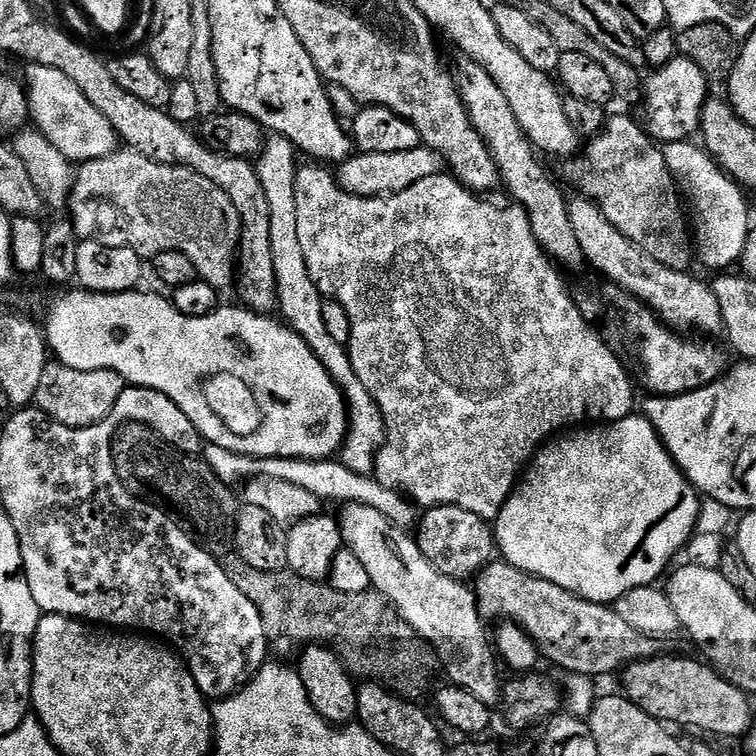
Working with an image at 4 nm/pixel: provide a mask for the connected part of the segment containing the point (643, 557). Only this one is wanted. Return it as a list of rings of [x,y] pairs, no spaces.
[[[633,414],[621,420],[600,422],[595,426],[580,426],[549,439],[532,457],[530,467],[519,477],[518,483],[513,487],[512,495],[504,501],[500,514],[494,521],[495,543],[498,545],[499,555],[504,555],[501,557],[507,563],[528,573],[529,576],[541,576],[546,582],[554,582],[554,586],[562,586],[583,600],[612,606],[622,598],[622,594],[630,594],[630,590],[635,588],[655,585],[659,581],[656,579],[660,575],[663,577],[669,571],[668,563],[679,557],[684,545],[696,532],[701,503],[701,497],[696,489],[689,484],[679,466],[672,461],[672,455],[665,452],[663,442],[648,420],[642,414]]]

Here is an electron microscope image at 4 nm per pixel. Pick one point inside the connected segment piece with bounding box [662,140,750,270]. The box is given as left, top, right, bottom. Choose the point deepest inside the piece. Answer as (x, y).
(721, 229)

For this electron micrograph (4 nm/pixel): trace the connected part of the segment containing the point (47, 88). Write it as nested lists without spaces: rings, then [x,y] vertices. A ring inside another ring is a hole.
[[[33,63],[27,67],[26,91],[31,119],[34,124],[36,120],[35,127],[55,146],[63,159],[73,162],[101,160],[117,151],[118,137],[110,122],[89,102],[86,94],[82,94],[66,74],[62,74],[62,70]]]

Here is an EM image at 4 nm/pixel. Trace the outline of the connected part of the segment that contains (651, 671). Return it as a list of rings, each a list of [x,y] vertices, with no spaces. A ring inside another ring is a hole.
[[[661,654],[629,664],[622,672],[623,695],[665,725],[685,724],[712,736],[743,737],[754,722],[749,697],[741,688],[725,680],[715,668],[697,660]]]

